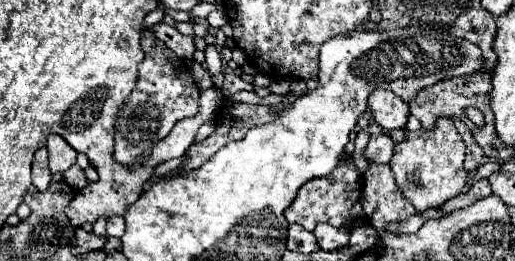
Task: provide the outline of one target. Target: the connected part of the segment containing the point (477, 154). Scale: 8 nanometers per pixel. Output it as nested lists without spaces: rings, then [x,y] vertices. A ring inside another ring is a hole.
[[[455,117],[453,121],[455,121],[455,125],[457,125],[459,135],[463,137],[465,145],[467,145],[465,169],[467,169],[467,171],[475,171],[475,169],[481,165],[481,159],[483,159],[483,149],[479,147],[479,143],[477,143],[477,141],[475,141],[475,137],[473,137],[473,133],[469,131],[469,127],[467,127],[467,125],[465,125],[459,117]]]

